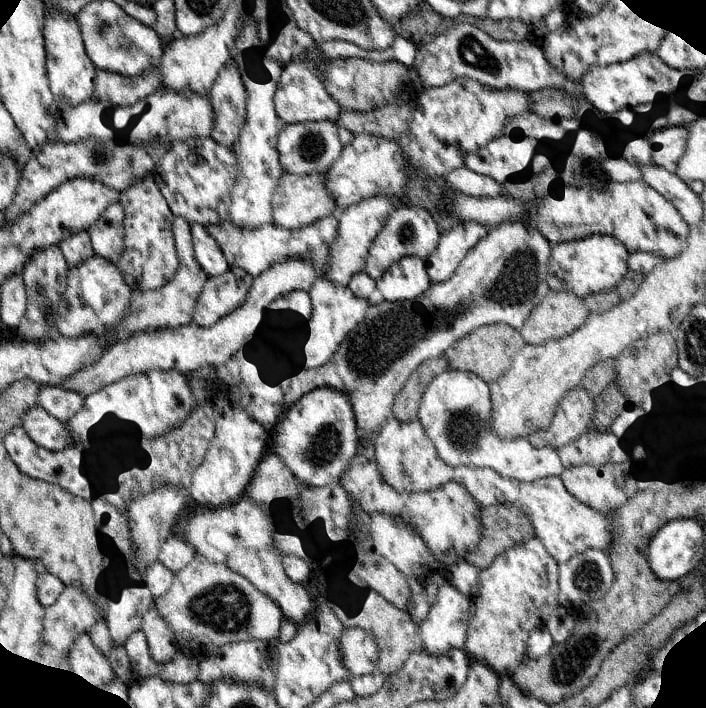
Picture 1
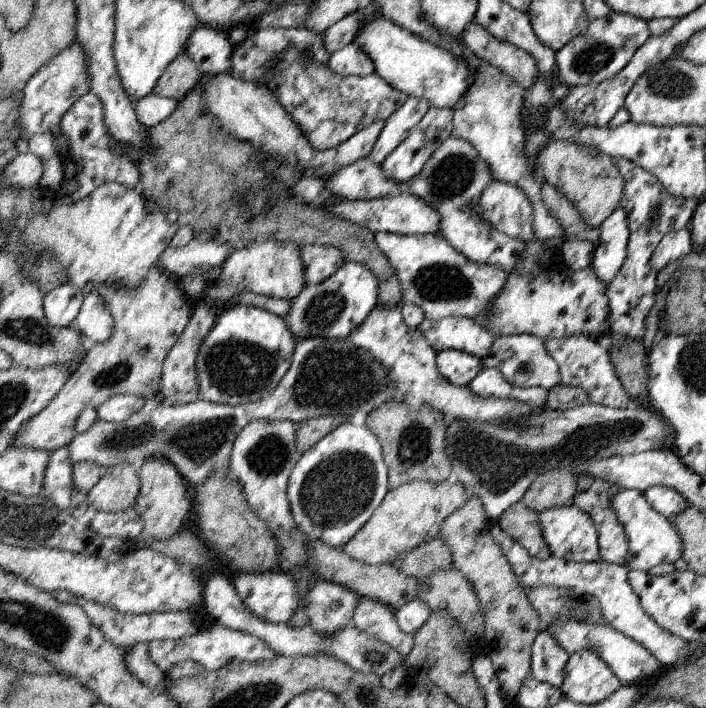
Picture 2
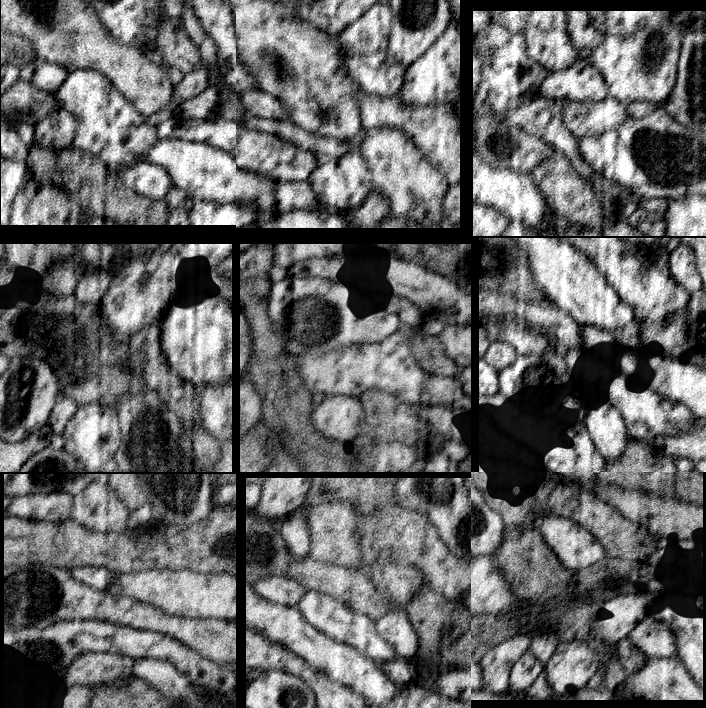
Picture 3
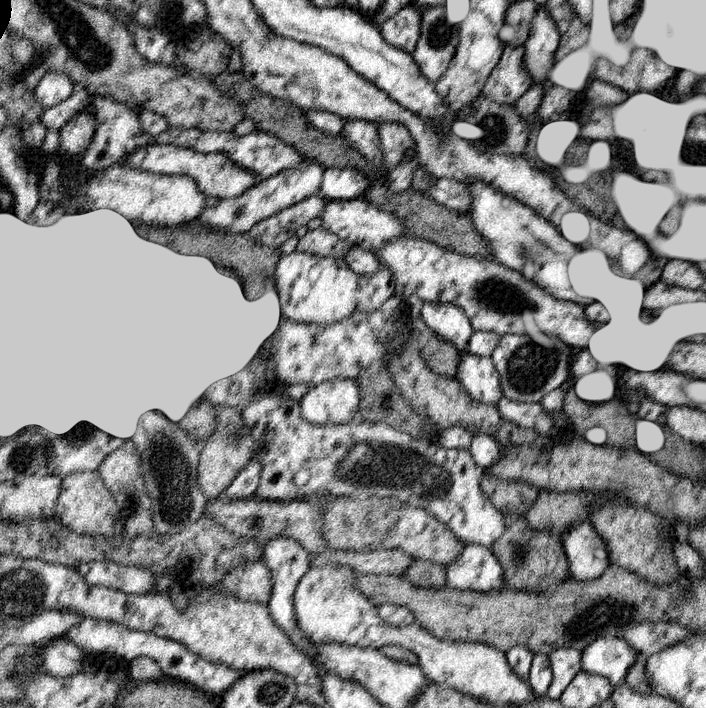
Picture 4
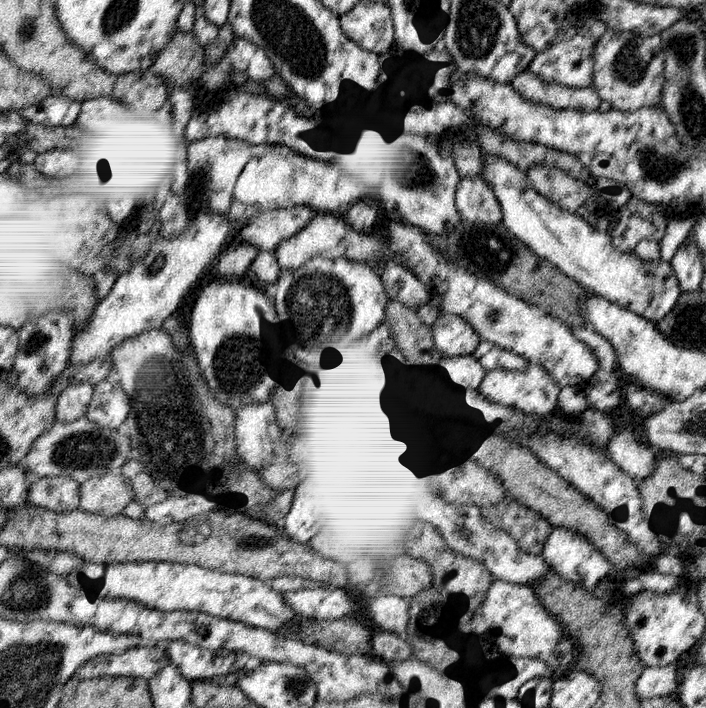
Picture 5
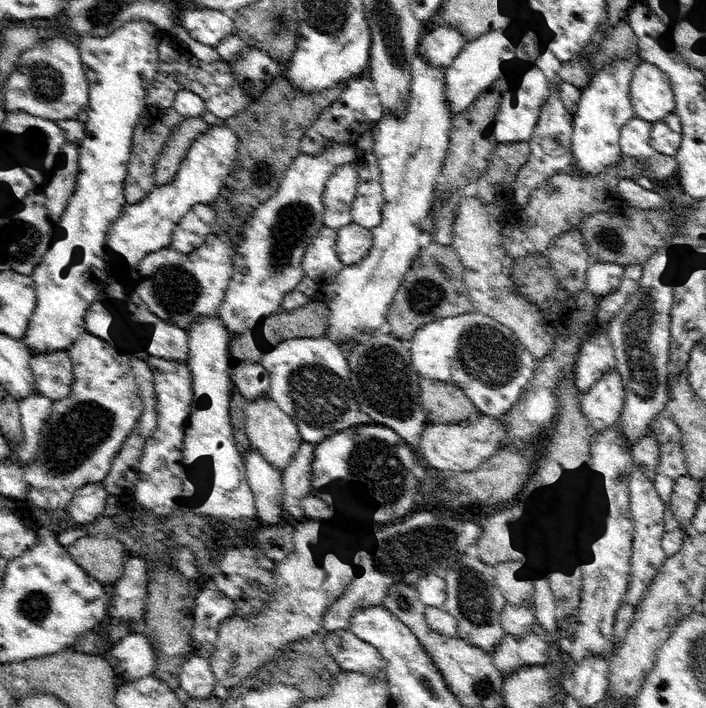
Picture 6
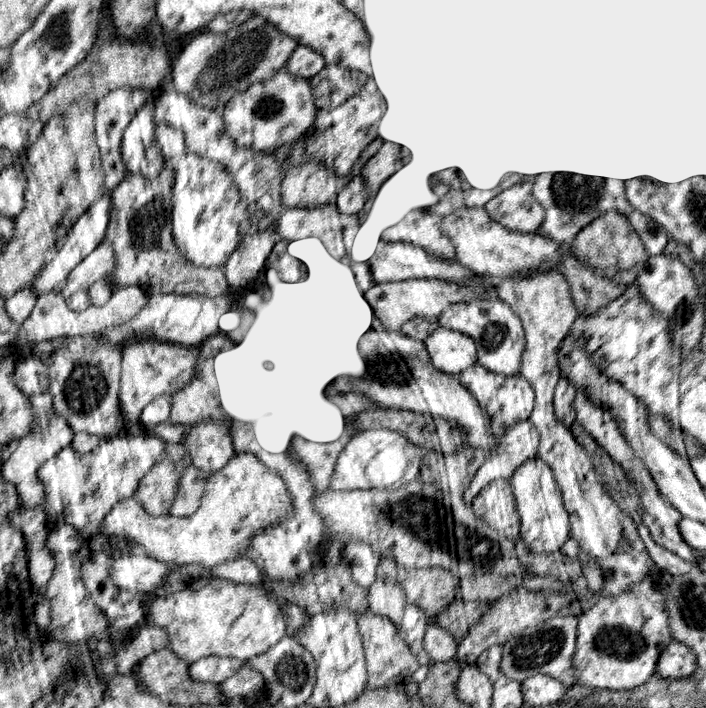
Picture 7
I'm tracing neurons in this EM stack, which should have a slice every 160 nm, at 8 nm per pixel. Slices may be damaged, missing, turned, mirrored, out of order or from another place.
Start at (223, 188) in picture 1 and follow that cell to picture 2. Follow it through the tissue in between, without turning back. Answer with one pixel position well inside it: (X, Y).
(404, 165)

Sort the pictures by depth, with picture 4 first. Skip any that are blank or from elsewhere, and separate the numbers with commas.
4, 3, 5, 6, 2, 1, 7

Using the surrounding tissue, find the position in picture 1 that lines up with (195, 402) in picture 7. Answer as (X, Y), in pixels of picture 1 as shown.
(310, 511)

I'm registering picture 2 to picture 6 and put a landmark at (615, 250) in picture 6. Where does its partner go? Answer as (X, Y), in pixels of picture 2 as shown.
(428, 626)

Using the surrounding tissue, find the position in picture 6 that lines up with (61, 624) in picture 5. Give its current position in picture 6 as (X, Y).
(651, 619)

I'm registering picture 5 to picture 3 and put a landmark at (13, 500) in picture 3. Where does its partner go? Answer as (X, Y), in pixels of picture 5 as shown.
(14, 485)

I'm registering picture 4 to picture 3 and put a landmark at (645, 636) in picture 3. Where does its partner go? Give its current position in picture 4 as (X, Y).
(658, 675)

